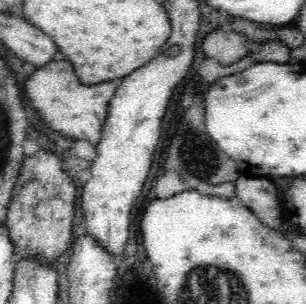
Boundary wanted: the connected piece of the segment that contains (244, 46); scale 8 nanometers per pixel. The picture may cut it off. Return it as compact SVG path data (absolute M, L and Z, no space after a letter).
M219 28L212 31L202 42L203 54L218 59L224 66L236 65L250 52L250 43L246 36L232 30L222 32Z

